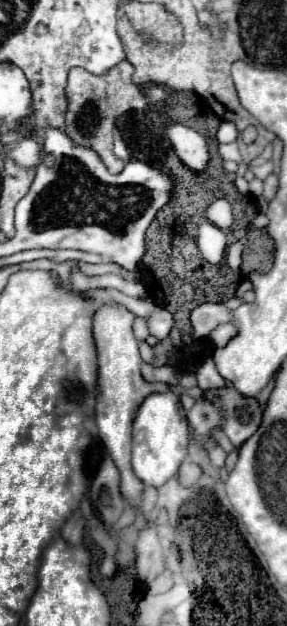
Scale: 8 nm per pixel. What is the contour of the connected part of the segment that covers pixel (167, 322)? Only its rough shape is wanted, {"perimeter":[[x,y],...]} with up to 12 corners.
{"perimeter":[[156,310],[148,320],[148,330],[164,340],[174,316],[168,310]]}

